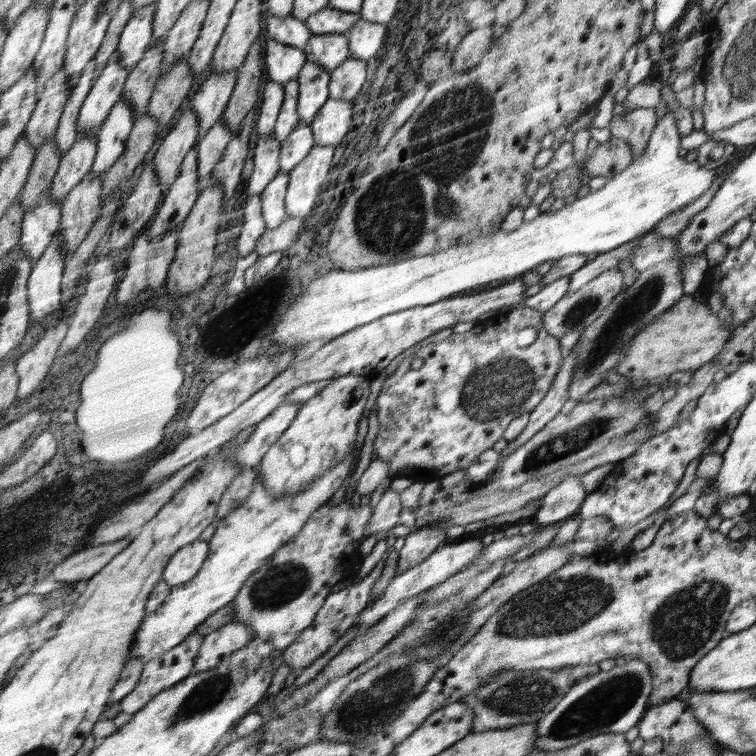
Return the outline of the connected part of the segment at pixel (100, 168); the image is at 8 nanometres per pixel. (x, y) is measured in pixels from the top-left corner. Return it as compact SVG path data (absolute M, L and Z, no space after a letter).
M122 95L98 131L97 151L91 166L91 174L94 176L104 174L120 158L134 121L132 107Z

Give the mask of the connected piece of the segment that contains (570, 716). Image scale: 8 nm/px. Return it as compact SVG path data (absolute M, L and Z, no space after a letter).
M640 658L617 661L614 668L601 670L588 679L582 679L547 716L536 722L534 752L562 750L597 734L626 733L637 726L647 711L652 689L652 672L649 671L647 662Z

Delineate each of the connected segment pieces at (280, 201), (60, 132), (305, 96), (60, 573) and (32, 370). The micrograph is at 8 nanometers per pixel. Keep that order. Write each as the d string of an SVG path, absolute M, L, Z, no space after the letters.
M279 171L259 194L262 198L263 218L268 229L278 226L286 218L285 194L288 181L288 173Z
M92 59L86 64L78 83L71 90L68 100L66 101L62 116L59 120L59 125L54 136L57 149L61 156L64 156L78 137L77 118L82 103L95 83L96 63Z
M307 62L299 74L299 93L297 98L297 115L302 124L309 125L322 105L330 98L331 74L318 66Z
M132 537L83 548L73 553L52 570L50 577L59 583L88 580L108 566L127 546Z
M60 320L56 327L51 328L44 338L38 339L32 350L26 351L20 357L19 364L16 365L16 374L19 375L18 400L28 398L40 382L46 378L46 372L52 366L52 360L56 358L58 346L66 334L68 324Z

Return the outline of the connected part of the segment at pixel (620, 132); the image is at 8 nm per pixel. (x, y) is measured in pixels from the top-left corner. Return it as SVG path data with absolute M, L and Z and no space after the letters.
M639 108L613 116L608 128L612 135L631 146L636 160L644 152L657 120L655 108Z

